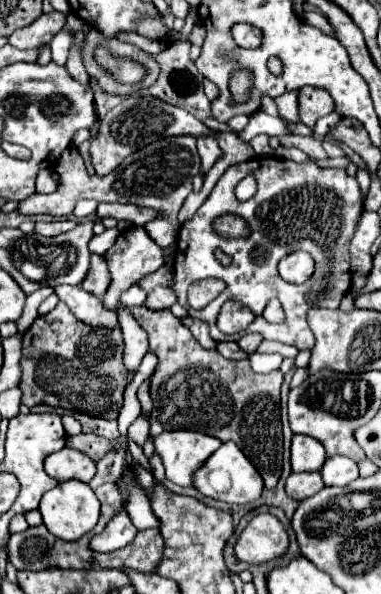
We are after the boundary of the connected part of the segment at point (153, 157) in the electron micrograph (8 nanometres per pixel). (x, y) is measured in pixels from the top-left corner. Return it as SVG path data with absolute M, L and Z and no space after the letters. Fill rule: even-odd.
M183 134L161 138L159 142L153 142L133 152L107 176L89 174L83 164L83 158L75 148L65 150L65 156L55 164L55 170L61 174L57 190L51 194L31 194L19 204L19 214L49 214L61 218L71 214L75 204L83 198L91 198L97 202L135 204L139 208L157 210L157 224L145 224L145 230L151 240L155 240L161 248L167 248L177 240L177 230L181 228L177 214L183 200L189 196L189 192L193 192L193 176L201 170L201 158L197 154L195 138Z

